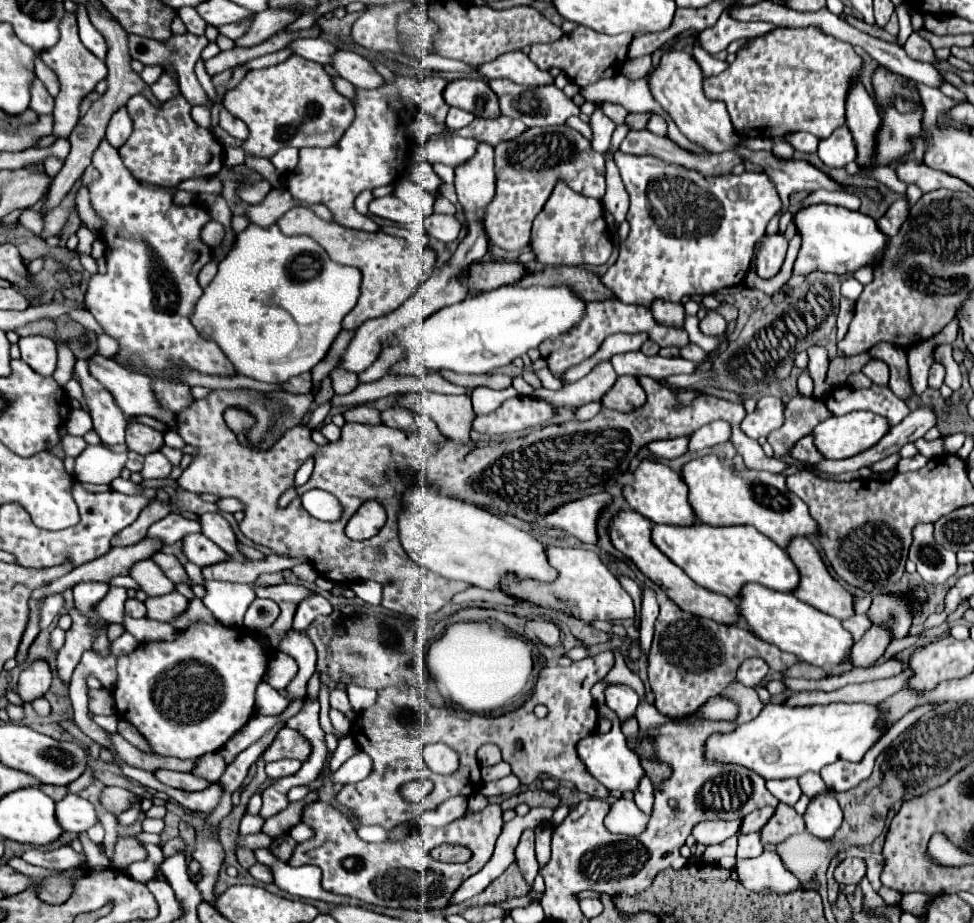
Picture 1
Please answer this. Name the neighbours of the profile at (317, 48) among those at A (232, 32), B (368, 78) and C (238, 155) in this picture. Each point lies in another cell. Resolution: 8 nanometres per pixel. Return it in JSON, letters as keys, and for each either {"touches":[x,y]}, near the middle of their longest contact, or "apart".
{"A":"apart","B":{"touches":[332,55]},"C":{"touches":[307,59]}}

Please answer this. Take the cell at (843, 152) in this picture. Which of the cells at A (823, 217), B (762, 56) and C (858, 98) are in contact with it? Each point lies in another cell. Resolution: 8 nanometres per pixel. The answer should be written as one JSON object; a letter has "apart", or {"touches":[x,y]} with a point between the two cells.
{"A":"apart","B":{"touches":[833,132]},"C":{"touches":[853,140]}}

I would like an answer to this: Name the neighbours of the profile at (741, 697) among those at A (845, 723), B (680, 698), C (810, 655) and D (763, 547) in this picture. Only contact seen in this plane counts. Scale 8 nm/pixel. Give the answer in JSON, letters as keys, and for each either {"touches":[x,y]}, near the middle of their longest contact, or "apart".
{"A":{"touches":[748,720]},"B":{"touches":[725,686]},"C":"apart","D":"apart"}

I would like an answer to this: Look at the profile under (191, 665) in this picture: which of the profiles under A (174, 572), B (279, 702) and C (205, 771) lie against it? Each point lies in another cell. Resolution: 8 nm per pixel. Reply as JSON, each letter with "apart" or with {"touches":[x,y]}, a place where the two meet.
{"A":"apart","B":{"touches":[254,696]},"C":{"touches":[207,753]}}

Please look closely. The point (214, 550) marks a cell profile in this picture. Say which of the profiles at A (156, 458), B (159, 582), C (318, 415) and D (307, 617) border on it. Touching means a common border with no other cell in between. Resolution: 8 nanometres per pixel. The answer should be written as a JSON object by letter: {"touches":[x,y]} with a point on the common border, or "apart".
{"A":"apart","B":"apart","C":"apart","D":"apart"}

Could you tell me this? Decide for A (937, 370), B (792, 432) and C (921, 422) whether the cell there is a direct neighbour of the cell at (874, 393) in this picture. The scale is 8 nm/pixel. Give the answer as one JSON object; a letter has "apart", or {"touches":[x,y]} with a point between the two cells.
{"A":"apart","B":{"touches":[829,408]},"C":{"touches":[901,420]}}

